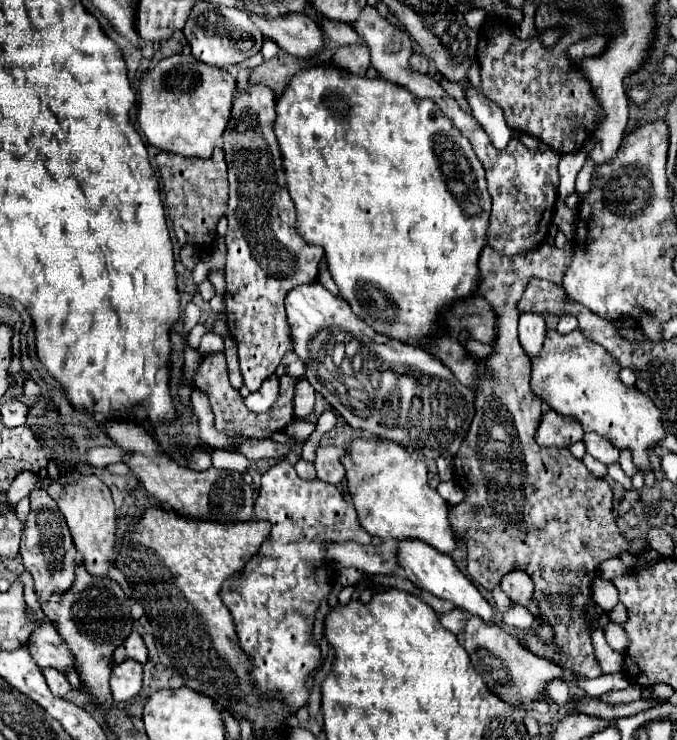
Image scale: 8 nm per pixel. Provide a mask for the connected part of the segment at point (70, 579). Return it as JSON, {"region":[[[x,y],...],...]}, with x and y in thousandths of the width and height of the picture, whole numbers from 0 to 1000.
{"region":[[[49,662],[46,673],[46,692],[34,714],[31,727],[31,757],[37,770],[49,778],[52,803],[69,814],[75,803],[105,797],[111,786],[111,765],[114,765],[114,743],[99,716],[99,705],[93,705],[93,695],[81,684],[81,676],[66,662]]]}

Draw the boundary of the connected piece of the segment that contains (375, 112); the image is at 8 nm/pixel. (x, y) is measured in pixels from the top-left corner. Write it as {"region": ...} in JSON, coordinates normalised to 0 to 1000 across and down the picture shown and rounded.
{"region":[[[480,86],[480,89],[471,89],[471,92],[462,92],[456,97],[442,97],[436,100],[436,105],[430,105],[424,122],[415,127],[415,132],[409,135],[409,162],[406,162],[406,181],[409,181],[409,192],[412,192],[412,200],[415,200],[415,208],[418,208],[418,224],[421,224],[421,235],[427,238],[424,241],[424,251],[427,251],[427,262],[436,273],[436,281],[439,281],[439,311],[442,316],[459,327],[459,330],[471,330],[477,332],[480,338],[480,349],[483,349],[483,357],[486,357],[486,368],[495,378],[495,384],[501,386],[501,397],[504,403],[510,403],[518,414],[518,419],[533,430],[539,432],[551,446],[557,446],[560,451],[572,454],[572,457],[583,457],[589,462],[598,462],[598,465],[610,465],[610,468],[628,468],[628,459],[637,459],[637,457],[651,457],[651,454],[663,454],[660,446],[648,446],[648,435],[643,435],[643,424],[648,424],[648,419],[654,419],[654,414],[666,414],[669,405],[678,405],[678,403],[693,403],[699,400],[705,392],[702,386],[708,384],[708,338],[713,338],[713,332],[719,332],[719,311],[722,311],[722,289],[725,289],[725,265],[719,259],[719,246],[716,246],[716,230],[708,219],[708,214],[702,211],[699,200],[696,200],[696,192],[669,170],[669,165],[648,149],[648,143],[640,138],[640,135],[625,135],[625,132],[616,132],[613,127],[607,127],[601,119],[589,116],[589,114],[578,114],[566,105],[542,105],[542,103],[513,103],[507,100],[501,92],[495,92],[492,86]]]}

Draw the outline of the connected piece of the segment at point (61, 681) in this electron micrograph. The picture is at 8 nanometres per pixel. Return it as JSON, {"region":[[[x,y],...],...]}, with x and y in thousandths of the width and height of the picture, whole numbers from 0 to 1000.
{"region":[[[66,903],[66,905],[64,905],[64,914],[66,914],[66,919],[69,919],[72,932],[75,932],[81,941],[96,941],[96,938],[105,932],[105,927],[102,927],[102,922],[99,922],[99,916],[96,916],[93,908],[87,908],[87,905],[81,905],[81,903]]]}

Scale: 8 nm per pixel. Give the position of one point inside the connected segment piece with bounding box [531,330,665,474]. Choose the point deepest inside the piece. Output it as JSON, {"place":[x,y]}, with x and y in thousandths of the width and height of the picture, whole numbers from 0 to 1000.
{"place":[851,509]}

